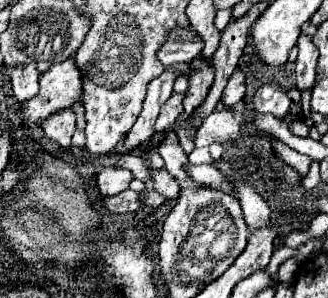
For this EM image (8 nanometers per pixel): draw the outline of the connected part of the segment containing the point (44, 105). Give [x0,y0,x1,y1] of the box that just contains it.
[22,57,82,123]

